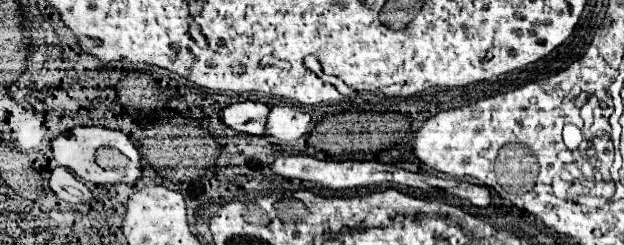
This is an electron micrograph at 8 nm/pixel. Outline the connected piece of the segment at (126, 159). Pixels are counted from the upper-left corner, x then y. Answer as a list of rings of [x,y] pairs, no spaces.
[[[73,127],[69,133],[59,135],[51,141],[53,157],[59,165],[71,169],[77,177],[91,183],[101,185],[117,185],[117,183],[135,183],[141,179],[141,153],[133,145],[133,141],[115,129],[107,127]]]

